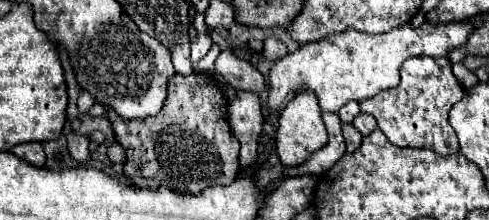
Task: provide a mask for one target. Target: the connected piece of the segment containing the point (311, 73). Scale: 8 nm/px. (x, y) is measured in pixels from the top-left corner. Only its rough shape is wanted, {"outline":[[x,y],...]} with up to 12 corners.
{"outline":[[403,24],[309,42],[269,70],[269,112],[299,92],[325,112],[447,56],[471,26]]}

